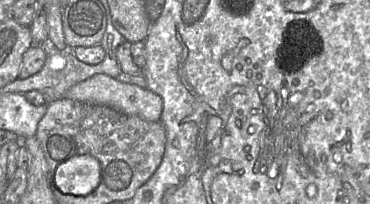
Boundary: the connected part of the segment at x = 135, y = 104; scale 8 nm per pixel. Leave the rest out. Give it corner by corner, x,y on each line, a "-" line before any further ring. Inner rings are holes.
95,74
73,85
64,98
108,106
150,122
160,121
163,110
163,100
158,94
107,74

